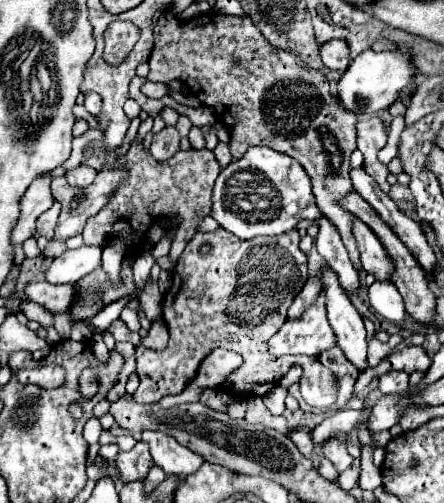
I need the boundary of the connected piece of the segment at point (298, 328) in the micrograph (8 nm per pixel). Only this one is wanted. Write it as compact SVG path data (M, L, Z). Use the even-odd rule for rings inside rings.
M324 289L316 301L298 319L288 319L282 329L270 339L268 349L274 357L280 355L314 355L336 345L336 335L326 319Z

